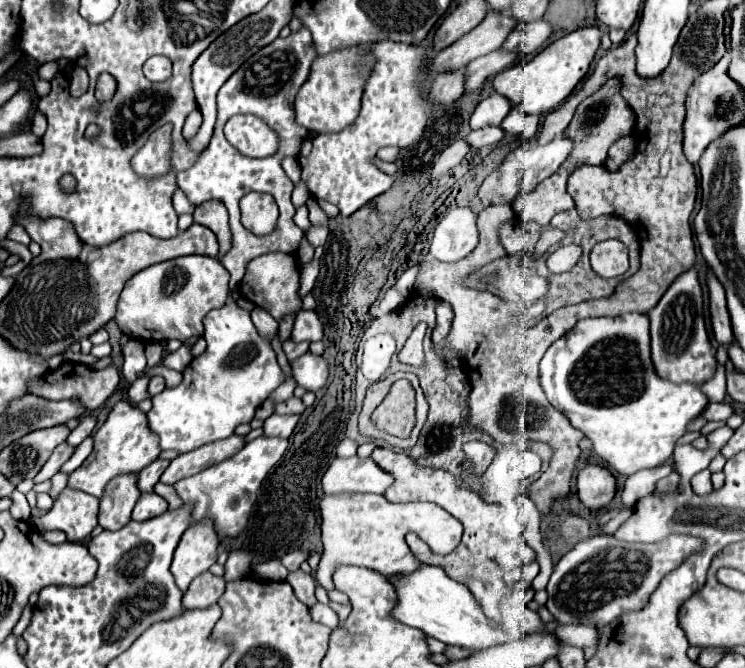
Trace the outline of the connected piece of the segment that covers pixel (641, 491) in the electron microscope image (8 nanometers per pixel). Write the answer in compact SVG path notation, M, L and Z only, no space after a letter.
M661 464L661 466L655 466L655 468L649 468L649 470L639 470L635 474L631 474L625 482L625 488L623 488L623 494L621 494L621 500L625 506L635 506L637 500L641 500L643 496L651 494L655 490L655 484L657 480L669 476L673 472L671 464Z

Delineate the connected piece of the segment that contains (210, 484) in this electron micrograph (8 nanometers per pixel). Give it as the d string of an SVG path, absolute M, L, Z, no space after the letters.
M255 438L231 458L225 458L223 462L209 466L191 478L179 480L173 488L177 490L183 504L191 504L193 520L209 518L221 538L237 538L249 524L249 516L253 512L253 504L257 502L261 482L265 480L269 470L283 458L285 450L287 440L283 438Z

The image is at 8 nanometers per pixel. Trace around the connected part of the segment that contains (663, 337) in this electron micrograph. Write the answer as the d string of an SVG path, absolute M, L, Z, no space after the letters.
M697 270L683 272L647 314L651 320L651 358L655 372L671 382L705 382L715 374L717 360L703 320L703 292Z

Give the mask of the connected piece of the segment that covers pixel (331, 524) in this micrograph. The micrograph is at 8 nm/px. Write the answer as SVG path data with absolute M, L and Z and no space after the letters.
M339 494L339 496L325 496L321 500L321 532L323 532L323 558L318 564L315 579L323 586L327 592L335 588L330 585L330 580L337 566L363 566L371 568L383 576L393 576L393 574L411 574L415 568L421 566L421 560L413 556L413 552L407 548L405 534L407 532L416 533L435 553L449 554L451 548L455 548L461 542L461 532L463 526L443 508L437 504L427 504L427 502L417 502L417 504L393 504L387 502L385 496L377 494Z

